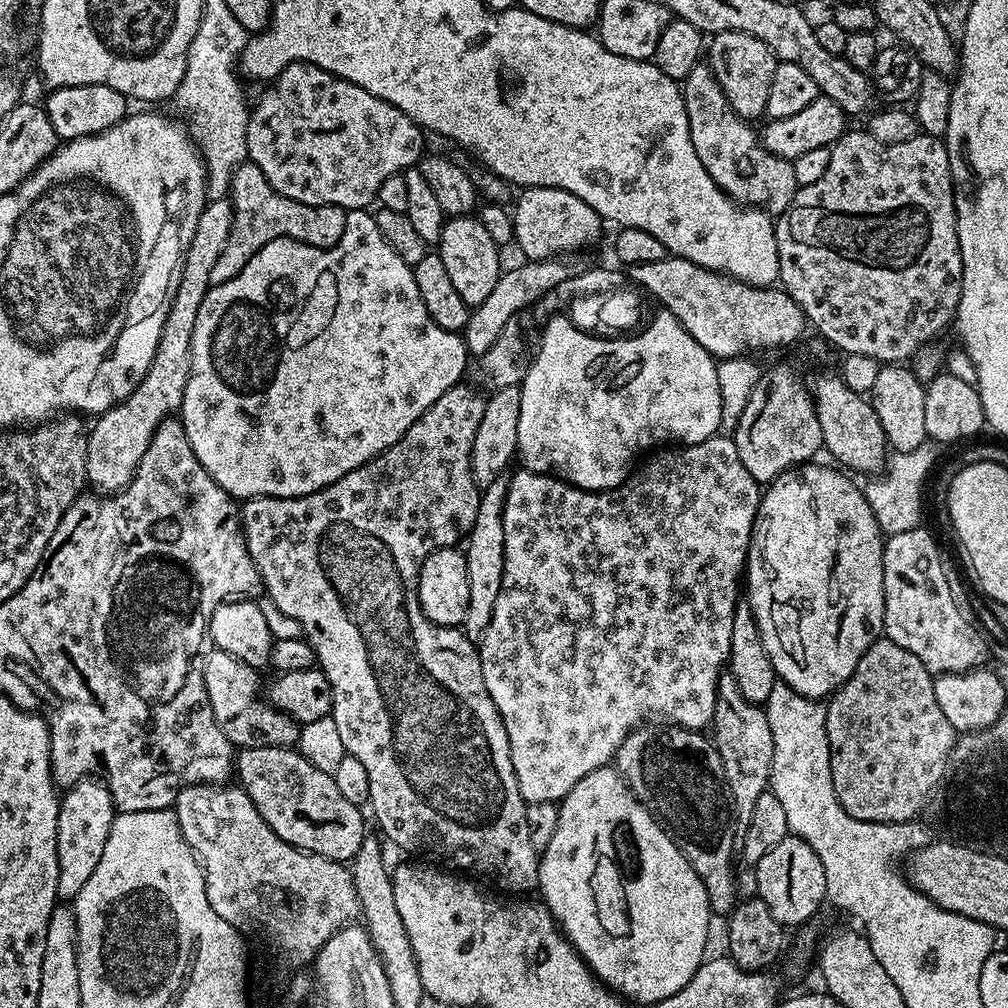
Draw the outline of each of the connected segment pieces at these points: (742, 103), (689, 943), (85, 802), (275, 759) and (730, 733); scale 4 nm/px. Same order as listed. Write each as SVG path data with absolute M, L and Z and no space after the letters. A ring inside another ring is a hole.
M729 30L717 32L711 37L706 56L710 61L712 73L716 75L716 81L722 86L730 102L731 111L745 118L760 115L763 117L778 63L778 57L771 46L749 32Z
M615 767L595 768L590 774L586 774L586 778L577 782L568 791L568 795L559 801L558 808L560 808L560 813L556 816L556 829L553 830L548 845L542 848L542 855L538 860L538 888L540 884L541 894L539 893L539 895L552 912L553 918L565 937L570 938L572 947L576 949L580 959L588 965L592 975L613 993L628 992L630 999L637 1000L640 1004L648 1004L648 1006L654 1006L660 1000L678 994L678 990L682 990L682 986L686 986L686 982L690 982L690 978L694 978L697 969L706 959L704 947L708 944L710 909L708 895L699 874L692 869L691 862L684 857L680 845L676 843L675 839L659 823L654 822L653 817L646 814L643 807L638 806L632 789L628 787L623 775Z
M85 778L63 793L58 814L56 853L58 854L58 886L56 895L61 901L75 901L76 895L86 886L102 850L106 850L106 838L110 838L112 823L116 821L118 809L112 803L112 793L107 783L100 784Z
M245 747L238 756L238 776L239 772L239 783L254 802L258 814L262 814L264 821L274 830L274 834L306 852L341 862L355 860L366 835L364 816L360 813L363 811L361 805L342 796L331 775L312 765L299 751L291 747Z
M730 674L721 675L717 688L715 728L714 743L727 769L726 783L734 801L734 816L737 821L746 822L754 814L758 794L765 792L770 784L774 734L770 734L767 711L761 705L745 700L738 690L736 679Z

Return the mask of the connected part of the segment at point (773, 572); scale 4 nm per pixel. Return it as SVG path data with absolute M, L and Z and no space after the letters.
M831 466L817 467L815 471L818 473L820 482L818 488L820 492L804 492L808 502L786 502L786 498L782 494L786 494L786 490L780 490L776 494L762 494L760 504L756 507L756 523L752 525L752 542L748 550L748 562L746 565L746 600L752 609L752 614L756 618L756 625L760 628L760 636L764 640L764 649L768 651L768 657L772 660L772 669L776 671L777 677L783 683L801 692L803 696L813 698L828 698L836 689L842 687L850 678L850 674L854 674L854 666L858 666L858 662L862 658L862 654L866 654L866 650L874 641L881 639L884 630L884 545L886 536L879 527L877 527L876 514L871 508L865 493L851 480L851 475L845 474L839 467Z

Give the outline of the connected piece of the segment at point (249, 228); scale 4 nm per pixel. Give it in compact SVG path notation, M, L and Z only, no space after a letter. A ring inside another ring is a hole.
M251 162L241 164L232 175L230 197L232 200L232 225L223 251L218 254L213 270L210 271L209 282L212 286L223 286L230 278L238 275L246 266L246 262L252 260L252 255L258 250L262 250L262 246L266 246L266 242L276 242L280 236L291 236L293 240L303 240L317 246L331 246L337 244L342 238L344 227L348 221L348 212L338 207L337 204L304 204L301 200L291 200L281 192L276 192L268 184L260 167Z

